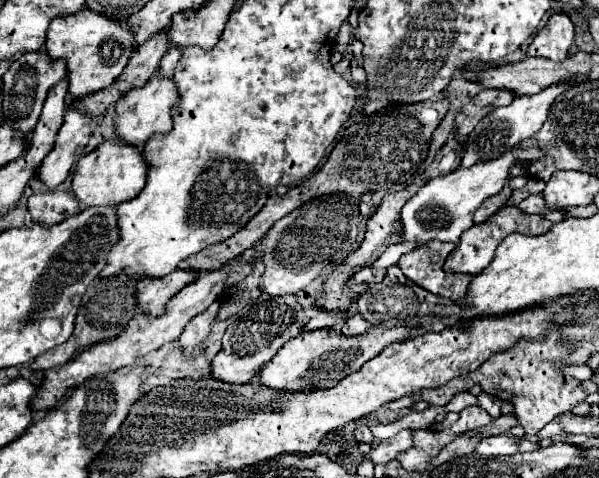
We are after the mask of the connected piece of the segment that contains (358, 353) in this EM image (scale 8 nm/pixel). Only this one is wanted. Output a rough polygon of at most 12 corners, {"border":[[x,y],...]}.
{"border":[[413,328],[365,336],[303,332],[257,376],[261,386],[311,392],[337,386]]}

